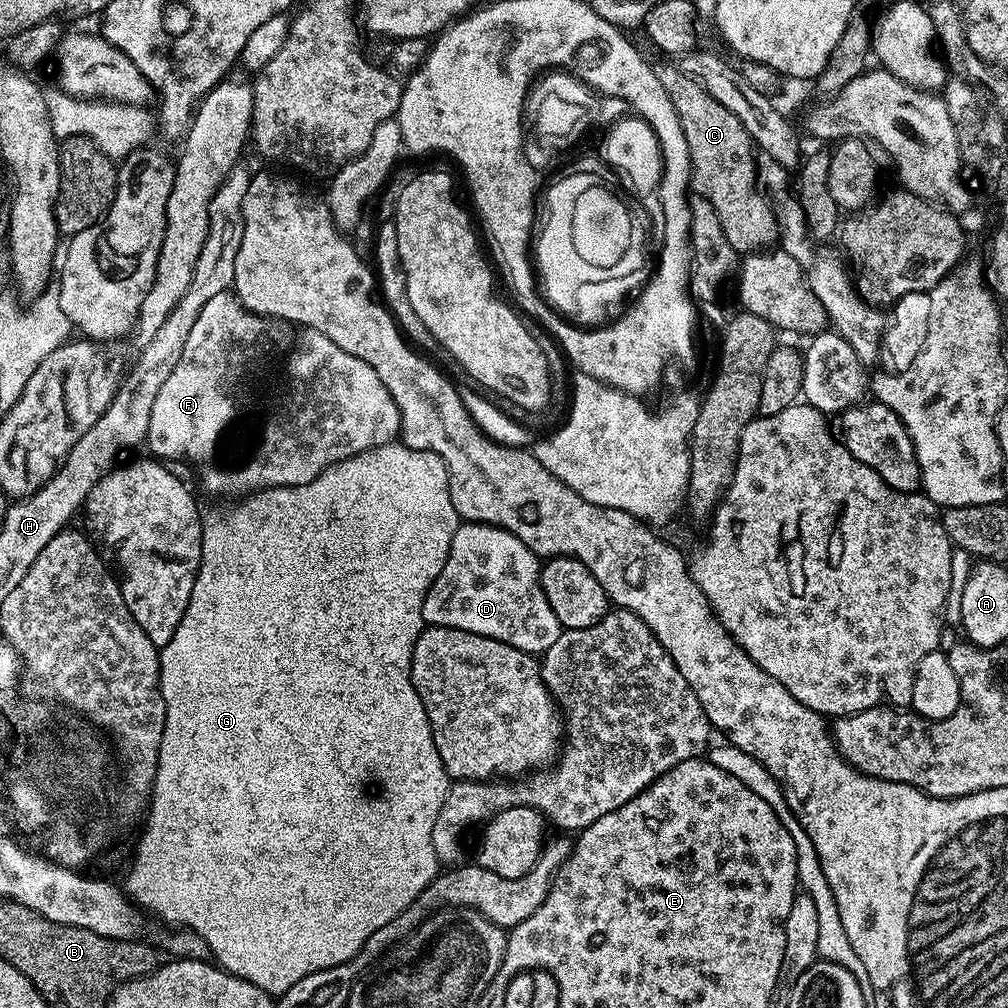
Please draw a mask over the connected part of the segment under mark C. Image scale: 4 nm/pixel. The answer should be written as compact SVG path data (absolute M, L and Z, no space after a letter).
M661 67L659 73L662 86L680 119L686 145L689 146L691 191L706 197L710 206L714 206L722 234L737 253L747 254L771 245L768 243L778 236L778 221L773 205L758 187L754 145L742 122L738 122L738 118L734 118L734 114L730 114L722 102L710 98L704 87L693 76L680 71L679 67Z

